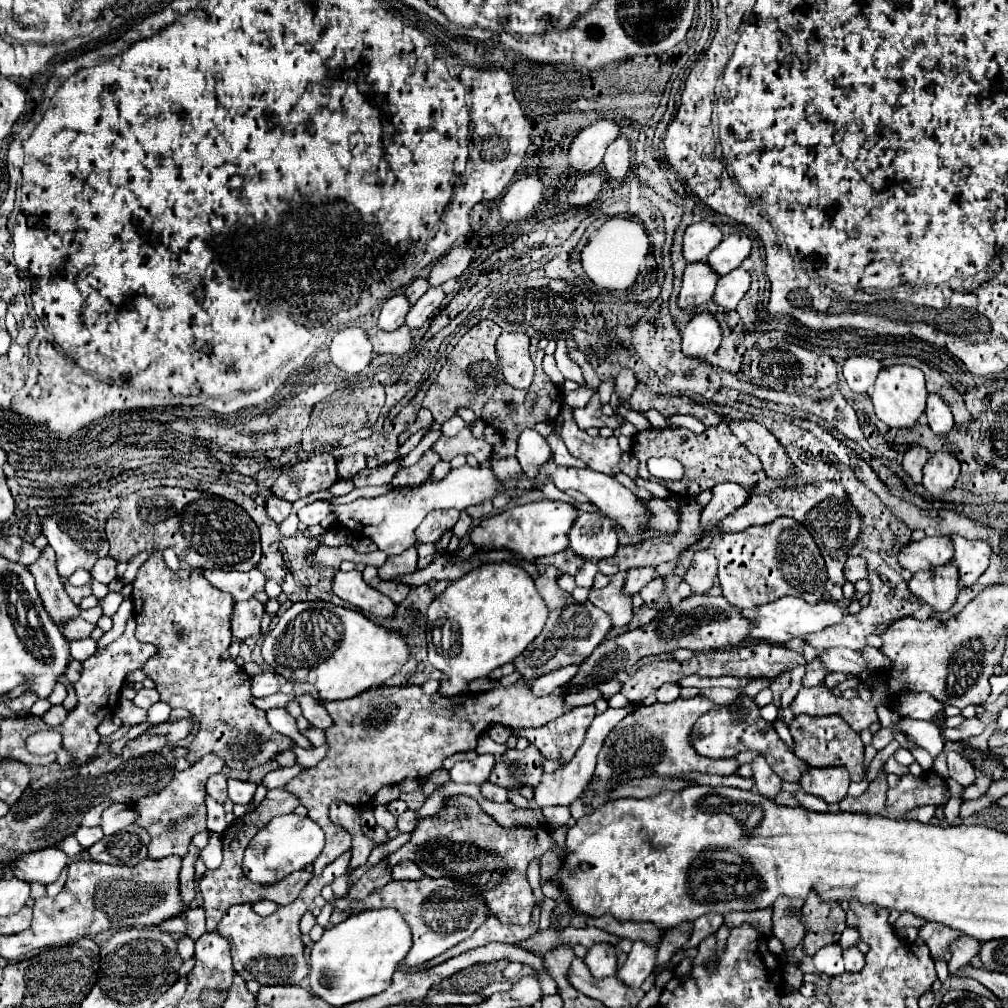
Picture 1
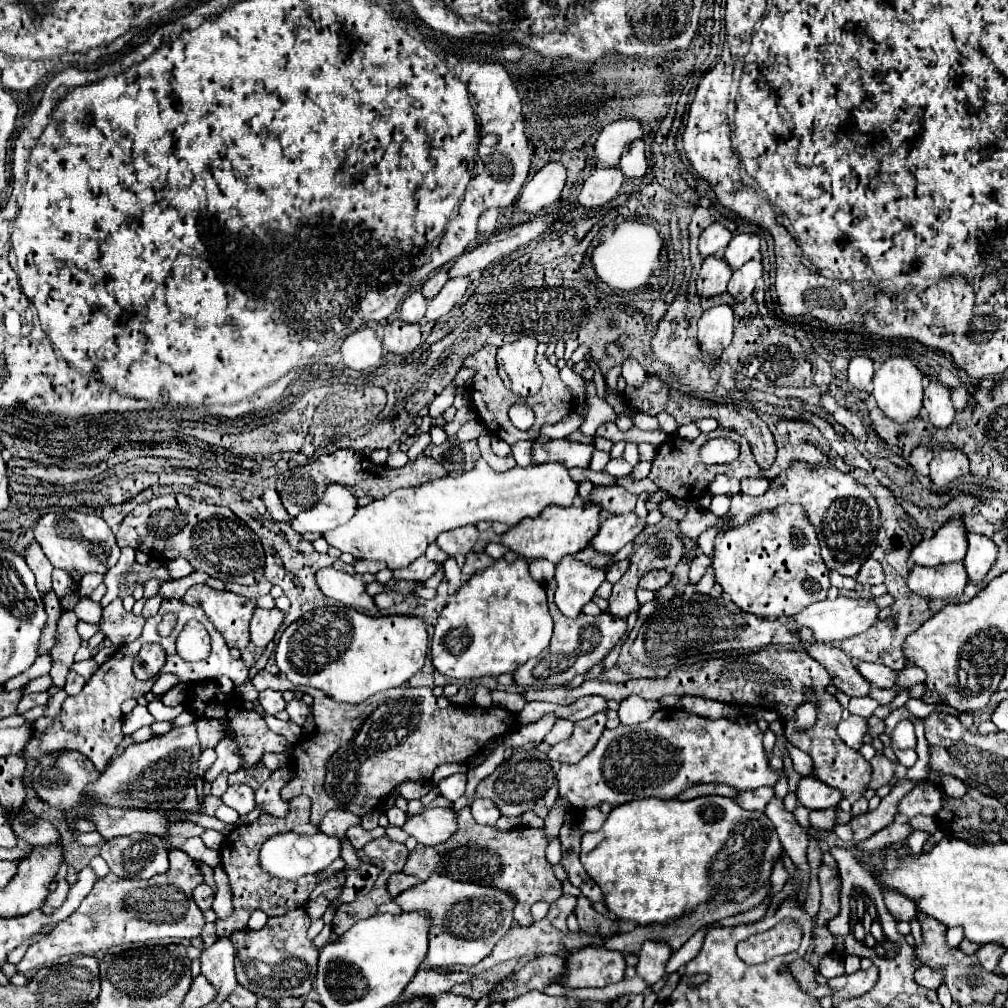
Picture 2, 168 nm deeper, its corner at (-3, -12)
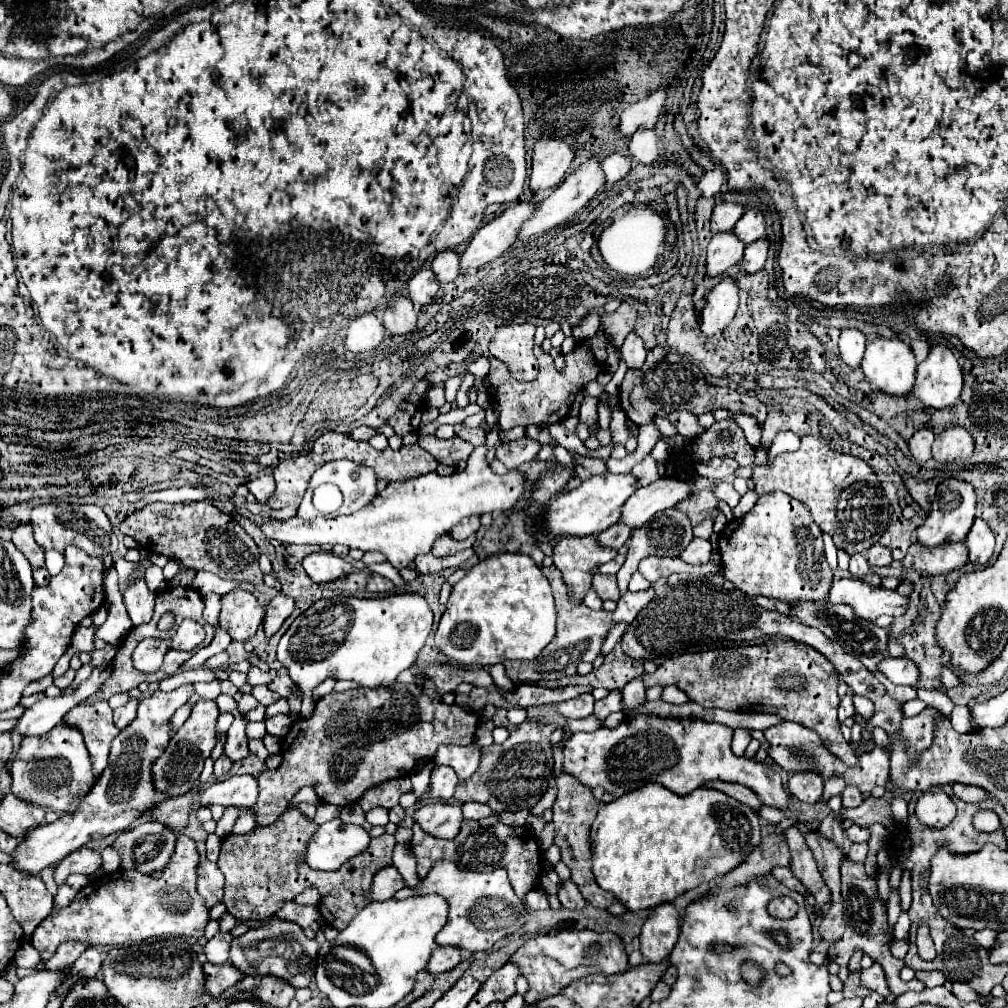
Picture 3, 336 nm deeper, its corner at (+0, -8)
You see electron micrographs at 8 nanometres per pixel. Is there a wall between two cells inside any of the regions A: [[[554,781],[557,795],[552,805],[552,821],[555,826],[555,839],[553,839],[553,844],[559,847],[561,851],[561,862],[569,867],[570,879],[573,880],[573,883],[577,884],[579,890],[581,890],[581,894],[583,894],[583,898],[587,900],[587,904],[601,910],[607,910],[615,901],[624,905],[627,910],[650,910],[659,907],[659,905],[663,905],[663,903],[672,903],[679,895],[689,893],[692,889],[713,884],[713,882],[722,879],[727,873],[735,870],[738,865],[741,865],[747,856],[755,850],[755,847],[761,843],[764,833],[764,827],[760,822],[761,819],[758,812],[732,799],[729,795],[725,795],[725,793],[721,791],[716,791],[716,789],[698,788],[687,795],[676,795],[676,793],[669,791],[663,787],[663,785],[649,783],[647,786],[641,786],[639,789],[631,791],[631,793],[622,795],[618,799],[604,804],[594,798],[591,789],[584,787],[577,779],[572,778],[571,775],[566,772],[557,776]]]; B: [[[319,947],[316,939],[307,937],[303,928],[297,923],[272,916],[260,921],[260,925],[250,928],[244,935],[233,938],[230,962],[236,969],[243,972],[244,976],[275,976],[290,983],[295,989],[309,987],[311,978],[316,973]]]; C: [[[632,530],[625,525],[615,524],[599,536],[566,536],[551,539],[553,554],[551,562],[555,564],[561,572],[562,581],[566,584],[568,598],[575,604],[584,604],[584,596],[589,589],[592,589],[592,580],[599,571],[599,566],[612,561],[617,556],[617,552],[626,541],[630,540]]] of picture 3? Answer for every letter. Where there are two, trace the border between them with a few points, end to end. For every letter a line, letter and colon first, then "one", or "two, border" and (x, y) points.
A: two, border (601, 803), (588, 830), (591, 849), (590, 871), (596, 884), (609, 891), (616, 900)
B: one
C: two, border (596, 536), (595, 540), (601, 546), (617, 551)

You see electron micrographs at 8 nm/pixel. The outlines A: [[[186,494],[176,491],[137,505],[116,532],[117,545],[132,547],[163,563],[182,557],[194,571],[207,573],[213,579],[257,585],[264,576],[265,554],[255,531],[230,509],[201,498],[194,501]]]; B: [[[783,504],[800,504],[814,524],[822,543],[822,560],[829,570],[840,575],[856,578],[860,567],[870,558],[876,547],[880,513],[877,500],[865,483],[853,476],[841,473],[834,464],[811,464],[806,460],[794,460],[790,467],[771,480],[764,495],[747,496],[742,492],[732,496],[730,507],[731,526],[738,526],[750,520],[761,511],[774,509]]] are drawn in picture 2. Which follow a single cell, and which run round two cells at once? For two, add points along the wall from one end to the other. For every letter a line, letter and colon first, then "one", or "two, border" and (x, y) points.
A: one
B: one

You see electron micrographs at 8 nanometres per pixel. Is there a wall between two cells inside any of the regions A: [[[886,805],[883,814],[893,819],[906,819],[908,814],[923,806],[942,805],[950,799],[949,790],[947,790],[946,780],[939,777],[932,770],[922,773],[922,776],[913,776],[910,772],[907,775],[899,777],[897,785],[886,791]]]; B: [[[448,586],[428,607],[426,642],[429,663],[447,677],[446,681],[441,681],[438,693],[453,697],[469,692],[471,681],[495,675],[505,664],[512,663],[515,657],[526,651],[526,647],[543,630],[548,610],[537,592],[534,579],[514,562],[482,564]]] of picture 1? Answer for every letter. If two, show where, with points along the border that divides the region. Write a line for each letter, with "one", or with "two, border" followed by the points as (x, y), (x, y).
A: one
B: one

